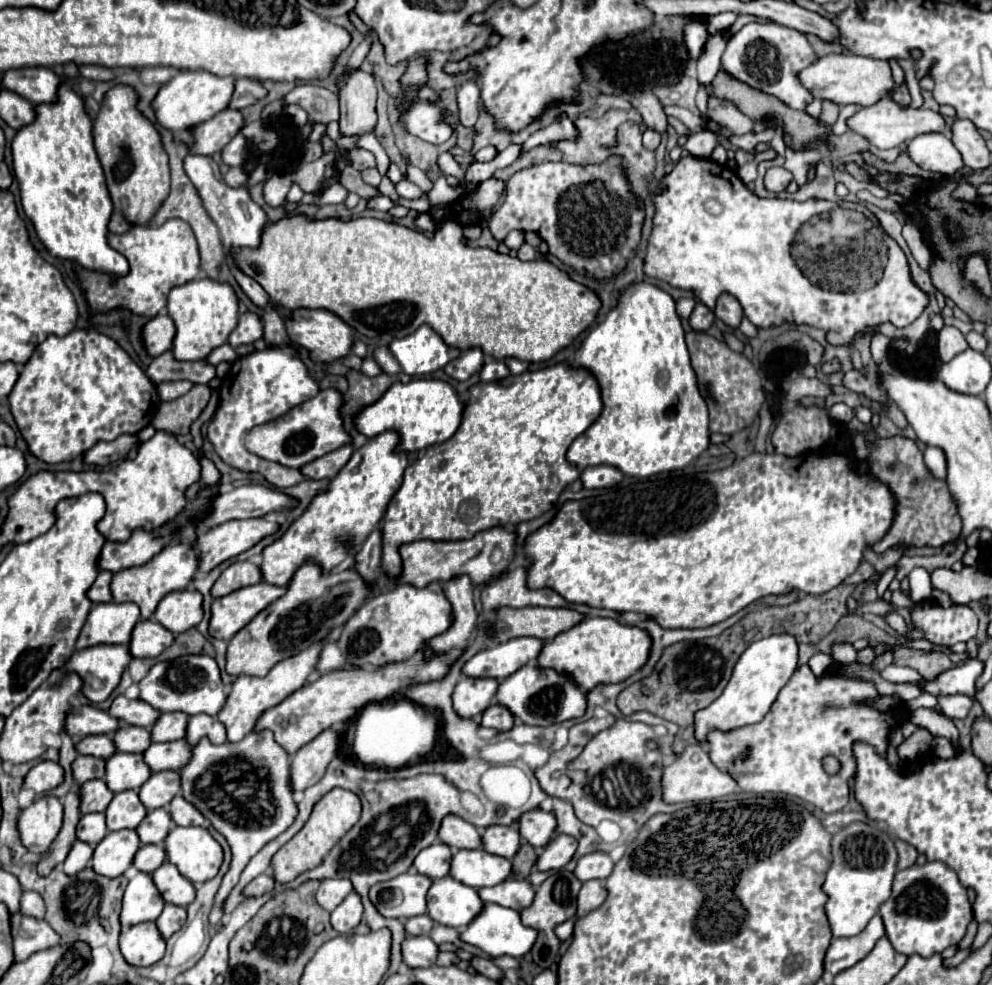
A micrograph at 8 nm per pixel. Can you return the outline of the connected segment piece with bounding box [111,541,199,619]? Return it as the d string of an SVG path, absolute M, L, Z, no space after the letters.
M189 541L179 543L179 545L169 545L159 555L155 555L149 563L115 573L113 581L111 581L113 599L117 603L127 603L127 601L137 603L139 609L141 609L141 619L149 619L155 613L157 603L167 593L187 589L187 585L193 581L193 575L195 575L197 567L199 567L199 557L197 557L197 553L195 553L195 549Z

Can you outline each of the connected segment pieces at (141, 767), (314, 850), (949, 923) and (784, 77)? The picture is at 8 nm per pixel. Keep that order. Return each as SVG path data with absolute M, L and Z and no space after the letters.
M115 753L107 759L107 775L105 783L111 791L127 791L139 789L147 777L151 777L149 765L143 761L141 753Z
M331 789L315 807L305 823L305 827L291 839L287 841L273 857L271 867L273 867L273 877L277 883L289 883L299 873L305 873L307 869L315 869L321 865L323 857L333 849L333 845L359 821L361 813L361 801L353 791L347 789Z
M941 861L911 865L897 871L893 895L881 905L879 913L885 917L887 937L893 947L903 955L919 953L921 957L931 957L959 943L965 937L969 921L973 919L967 889L959 883L955 871Z
M749 23L729 39L721 57L721 67L735 79L779 97L785 105L805 109L813 97L797 79L797 73L815 61L817 55L803 33L779 23Z

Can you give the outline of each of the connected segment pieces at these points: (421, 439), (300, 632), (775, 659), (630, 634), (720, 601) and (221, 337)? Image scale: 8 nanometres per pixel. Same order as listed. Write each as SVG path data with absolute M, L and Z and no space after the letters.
M413 379L409 383L391 385L391 389L375 405L365 407L357 415L355 423L357 429L367 437L375 437L383 431L397 431L401 435L401 449L411 453L447 441L461 425L461 415L463 403L447 381Z
M303 563L287 585L287 593L263 609L229 641L227 673L265 677L275 663L301 653L315 641L327 637L335 627L345 623L363 605L367 595L375 591L377 587L367 587L353 567L341 573L323 575L317 563Z
M789 633L769 635L761 641L751 643L739 657L723 695L715 699L709 707L695 713L695 737L701 743L705 743L705 735L711 729L733 731L743 725L759 723L775 703L779 691L785 687L793 671L797 669L797 653L799 653L797 641Z
M587 617L569 631L559 633L553 641L547 641L541 655L539 667L549 667L559 673L567 673L577 681L579 687L591 691L597 685L621 683L639 671L651 653L651 635L645 629L623 625L609 617Z
M751 453L739 463L733 463L727 469L713 471L713 473L697 473L697 475L669 475L669 477L653 477L629 485L617 485L611 489L605 489L597 497L589 497L583 501L567 501L555 519L535 533L531 533L525 541L525 553L531 559L529 565L529 587L551 587L561 597L565 597L569 603L585 603L591 607L603 607L613 611L637 611L651 615L661 627L669 629L697 629L697 627L709 627L719 621L725 621L727 617L735 615L737 611L745 609L753 601L767 597L767 595L785 595L791 591L797 593L809 593L809 595L821 595L831 591L833 587L841 585L863 561L863 551L867 547L873 547L877 541L889 533L893 519L895 519L897 501L891 489L881 483L875 475L865 473L861 475L853 463L845 455L813 455L807 457L787 457L777 453Z
M203 277L171 289L167 299L167 313L177 327L177 335L173 341L175 359L201 361L215 347L227 343L229 333L237 325L237 311L239 311L239 301L237 301L235 289L229 283Z

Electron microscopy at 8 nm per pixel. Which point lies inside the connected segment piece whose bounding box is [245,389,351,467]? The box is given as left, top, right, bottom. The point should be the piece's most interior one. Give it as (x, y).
(314, 428)

